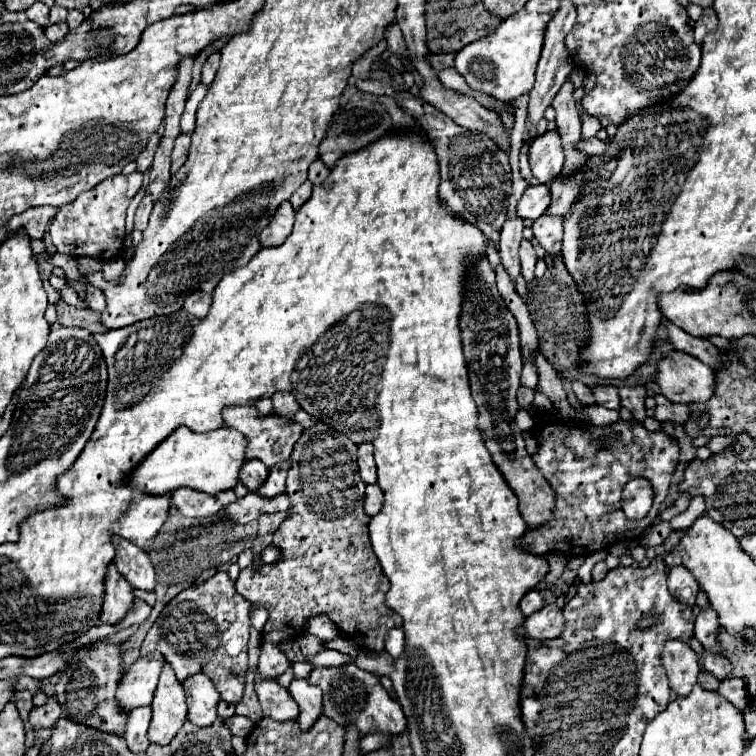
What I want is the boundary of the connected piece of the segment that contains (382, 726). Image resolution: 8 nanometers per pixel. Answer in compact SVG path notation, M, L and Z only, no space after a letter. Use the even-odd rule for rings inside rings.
M355 665L343 667L315 667L307 677L311 685L321 687L323 691L323 709L325 715L337 721L341 727L355 727L361 737L373 733L391 733L401 735L407 729L407 721L403 709L397 701L393 701L383 689L377 675L367 673Z

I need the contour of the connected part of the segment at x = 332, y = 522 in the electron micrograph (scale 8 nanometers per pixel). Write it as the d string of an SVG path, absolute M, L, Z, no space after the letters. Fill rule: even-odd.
M317 421L313 427L305 429L291 453L291 469L287 473L287 495L291 499L291 505L285 521L273 537L273 545L283 551L283 557L271 565L261 565L259 571L253 571L253 565L249 565L239 573L239 579L235 581L237 593L241 593L245 599L271 607L269 621L263 627L261 657L257 667L257 675L263 679L273 679L291 667L291 661L285 657L281 645L289 639L289 635L301 633L305 621L309 621L315 615L325 613L327 617L331 617L331 621L337 623L337 627L345 635L365 633L369 625L377 625L377 621L385 617L387 627L381 625L371 631L381 633L381 629L385 631L395 625L401 625L401 617L385 607L385 593L389 589L389 581L381 571L381 565L369 541L367 525L371 517L363 509L365 483L359 477L357 469L357 445L351 445L351 439L347 439L347 435L335 431L323 421Z

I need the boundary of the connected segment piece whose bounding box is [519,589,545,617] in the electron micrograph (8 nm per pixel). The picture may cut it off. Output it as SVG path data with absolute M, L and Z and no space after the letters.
M531 589L523 599L521 599L521 611L523 611L523 615L527 617L527 615L531 615L531 613L535 613L535 611L539 611L541 607L543 607L545 603L543 603L543 597L539 595L539 591L535 591L535 589Z

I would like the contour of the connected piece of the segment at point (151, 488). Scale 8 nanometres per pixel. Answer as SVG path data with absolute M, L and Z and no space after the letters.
M187 427L175 429L163 439L127 477L125 485L141 489L151 495L167 495L179 487L191 487L209 495L235 487L239 481L239 465L245 461L245 437L235 429L215 429L209 433L195 433Z

